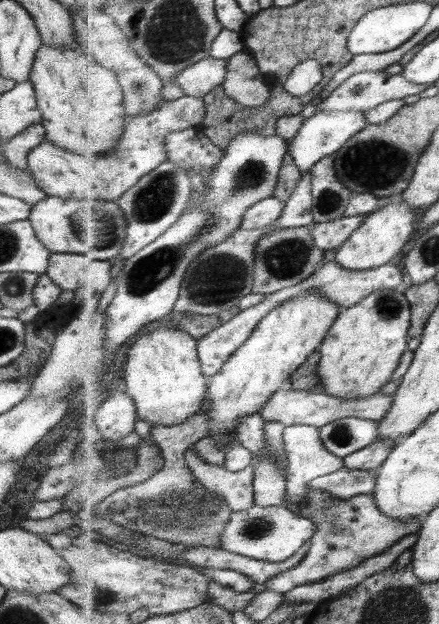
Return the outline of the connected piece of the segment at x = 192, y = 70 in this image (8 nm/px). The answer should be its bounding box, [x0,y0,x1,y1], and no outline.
[170,58,228,98]

